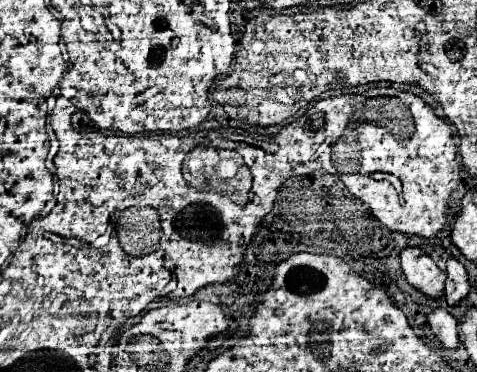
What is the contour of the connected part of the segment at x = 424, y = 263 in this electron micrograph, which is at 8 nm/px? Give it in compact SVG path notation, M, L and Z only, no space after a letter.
M404 248L400 260L408 284L412 284L430 300L444 296L446 276L428 254L424 254L420 248Z

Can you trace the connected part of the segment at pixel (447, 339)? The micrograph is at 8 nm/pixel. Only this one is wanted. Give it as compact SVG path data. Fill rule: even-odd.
M434 308L428 314L428 324L432 328L432 334L442 342L444 348L448 348L448 350L458 350L460 348L458 322L444 308Z

